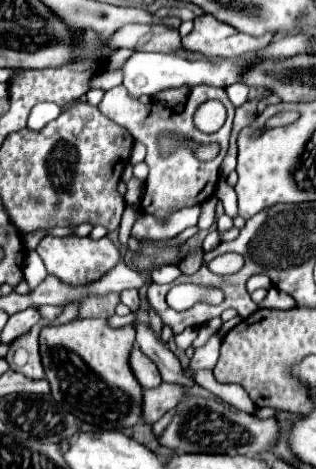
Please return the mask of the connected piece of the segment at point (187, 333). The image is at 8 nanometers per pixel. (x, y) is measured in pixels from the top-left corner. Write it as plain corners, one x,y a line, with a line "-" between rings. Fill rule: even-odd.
185,328
181,334
175,336
175,342
177,342
179,348
187,350
191,346
191,342
195,340
195,336
197,336
197,328

